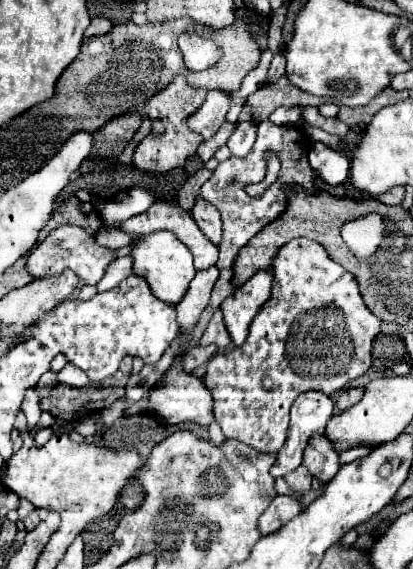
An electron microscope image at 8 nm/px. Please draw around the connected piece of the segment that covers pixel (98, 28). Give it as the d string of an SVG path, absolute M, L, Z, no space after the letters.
M93 17L91 19L91 25L85 29L85 37L105 35L109 29L113 29L113 23L107 17Z

